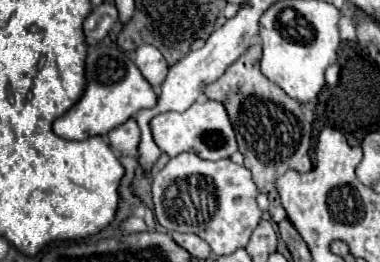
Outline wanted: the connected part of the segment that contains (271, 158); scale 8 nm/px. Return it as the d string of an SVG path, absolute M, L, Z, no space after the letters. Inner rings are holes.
M250 45L248 51L232 63L220 79L212 85L206 85L204 95L208 99L216 99L226 107L226 113L232 121L236 131L238 151L244 155L244 167L252 173L252 181L260 189L260 193L268 195L270 199L270 217L272 221L280 223L286 219L286 211L280 205L280 195L274 189L276 177L280 177L288 169L296 171L310 171L310 143L312 143L312 127L304 119L302 105L288 97L276 83L268 81L260 71L260 57L262 45Z

